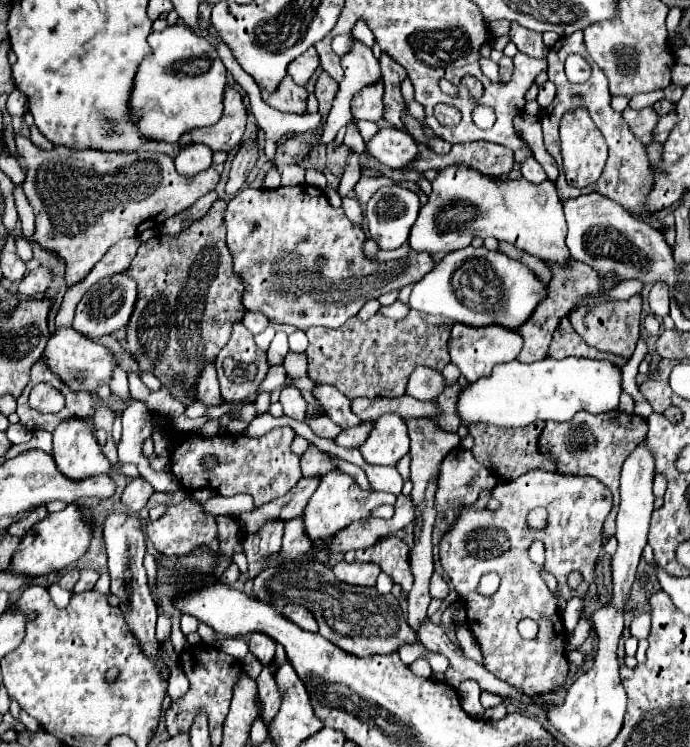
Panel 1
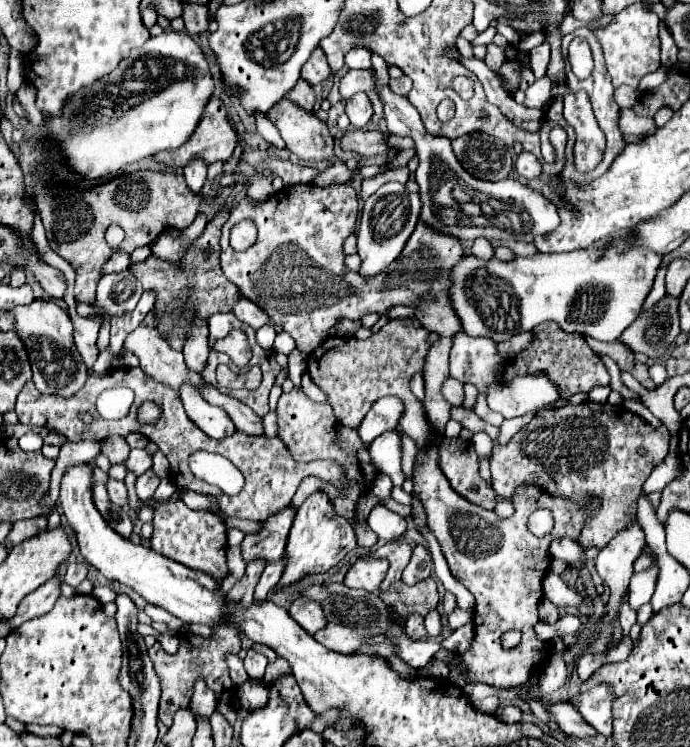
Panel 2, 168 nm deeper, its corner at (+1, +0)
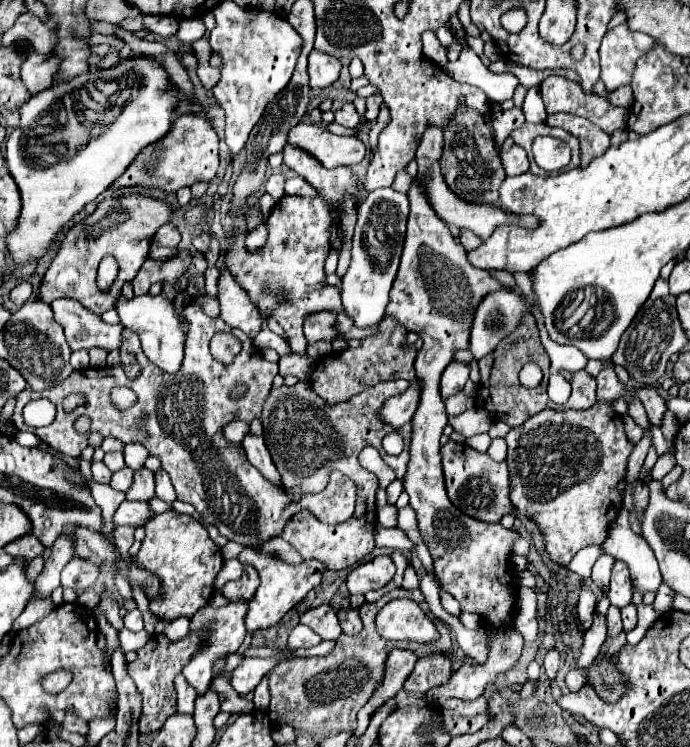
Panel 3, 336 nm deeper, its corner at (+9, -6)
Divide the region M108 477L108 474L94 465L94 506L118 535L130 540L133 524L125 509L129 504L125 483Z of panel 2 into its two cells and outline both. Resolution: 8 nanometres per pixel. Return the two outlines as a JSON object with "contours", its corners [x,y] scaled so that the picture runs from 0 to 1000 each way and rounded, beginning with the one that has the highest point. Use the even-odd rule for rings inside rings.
{"contours":[[[[136,622],[136,677],[171,716],[188,723],[188,716],[193,714],[191,695],[184,681],[159,672],[157,659],[152,655],[157,639],[157,635]]],[[[155,640],[155,647],[152,651],[154,659],[157,659],[157,664],[159,667],[159,672],[178,680],[187,675],[183,660],[184,655],[180,648],[181,647],[177,644]]]]}

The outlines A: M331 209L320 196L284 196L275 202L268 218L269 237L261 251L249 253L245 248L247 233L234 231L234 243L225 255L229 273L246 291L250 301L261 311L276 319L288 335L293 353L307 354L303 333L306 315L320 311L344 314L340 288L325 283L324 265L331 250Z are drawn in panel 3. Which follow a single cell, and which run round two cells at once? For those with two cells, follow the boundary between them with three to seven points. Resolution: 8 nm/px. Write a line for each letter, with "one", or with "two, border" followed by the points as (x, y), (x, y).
A: one

